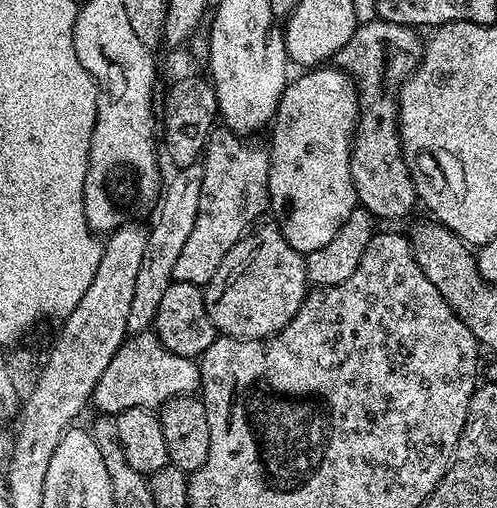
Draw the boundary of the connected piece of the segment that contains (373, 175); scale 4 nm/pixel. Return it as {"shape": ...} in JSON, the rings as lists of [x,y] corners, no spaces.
{"shape":[[[376,18],[367,23],[360,23],[333,57],[334,63],[355,81],[355,88],[359,92],[359,120],[355,123],[355,135],[351,141],[351,177],[355,187],[355,198],[380,221],[399,220],[402,216],[409,215],[411,207],[417,204],[415,183],[411,181],[411,171],[407,169],[407,163],[403,160],[403,142],[399,139],[397,123],[397,100],[393,92],[387,89],[398,89],[404,83],[405,73],[414,72],[423,59],[424,41],[421,36],[419,40],[415,32],[418,31],[414,27],[392,24],[389,20]]]}

